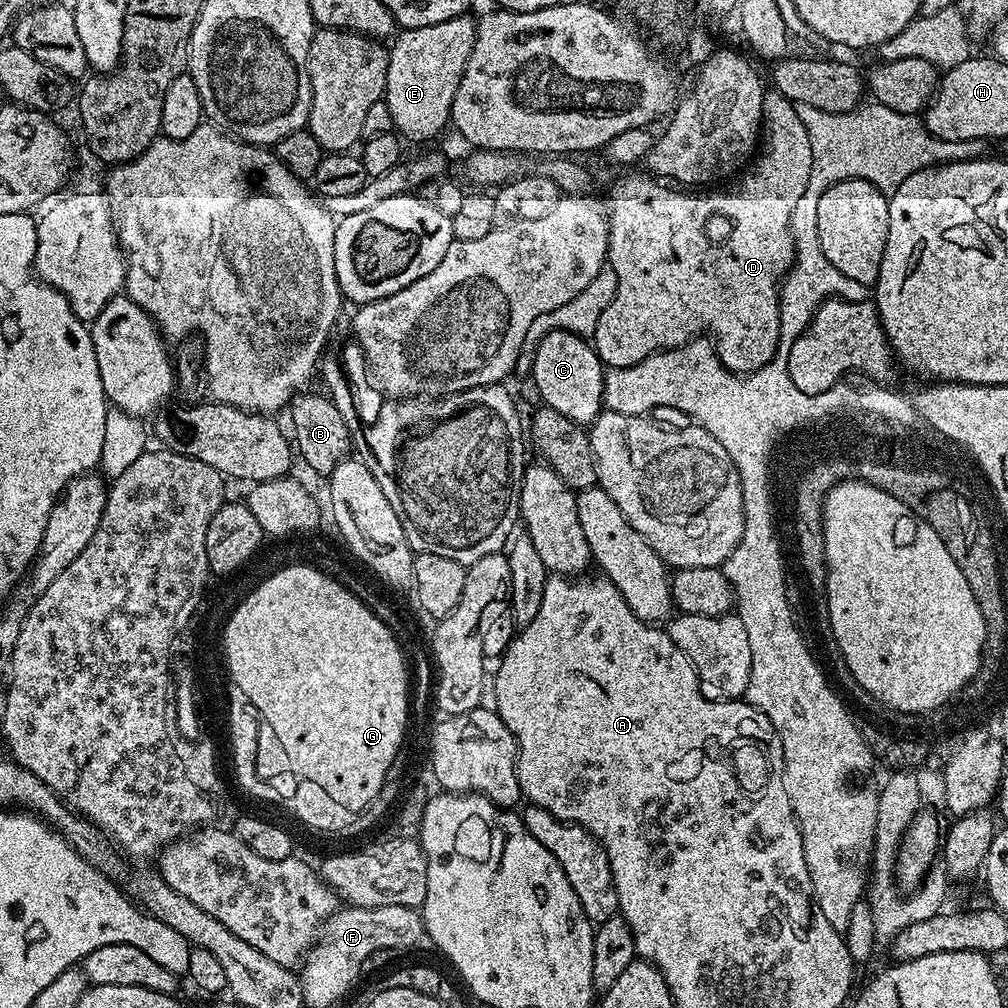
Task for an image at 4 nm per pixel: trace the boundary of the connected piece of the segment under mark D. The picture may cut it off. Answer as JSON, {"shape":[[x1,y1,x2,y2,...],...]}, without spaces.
{"shape":[[768,90,764,93,764,118,762,121,762,139,758,144,758,151,754,159,739,173,737,184,729,186,725,192,716,190,680,190,671,192,663,188,651,175,628,176,625,180,616,180,612,184,612,197,606,200,606,215,608,217,608,258,612,272,616,276,616,293,614,298,600,312,596,329,590,340,594,345,600,363,609,369,629,368,642,362,653,352,663,352,665,348,680,348,697,334,707,334,714,341,716,355,726,368,733,369,741,374,757,372,766,363,764,356,764,332,760,328,748,328,748,316,760,316,764,308,772,310,780,307,780,285,785,276,792,270,796,258,796,240,792,237,792,215,794,206,802,194,806,194,806,186,810,182,812,173,812,147,810,134,804,125,801,109,788,100,781,92]]}

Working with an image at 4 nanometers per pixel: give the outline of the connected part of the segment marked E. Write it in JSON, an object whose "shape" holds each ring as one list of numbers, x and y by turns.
{"shape":[[465,14,434,22,434,26,405,28,391,41,382,99,390,110,392,127,401,137,424,140,449,125,454,94,476,41,477,21,470,17]]}

